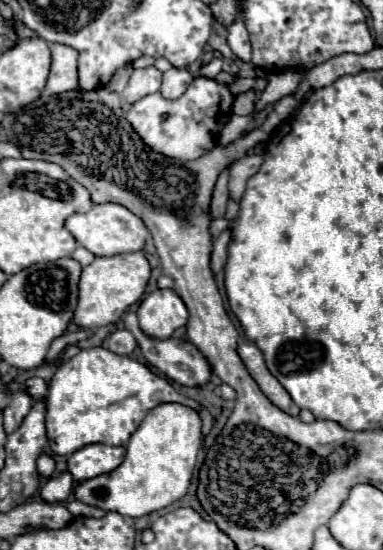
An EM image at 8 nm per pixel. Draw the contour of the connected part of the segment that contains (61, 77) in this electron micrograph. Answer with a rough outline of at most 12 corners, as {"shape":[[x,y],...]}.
{"shape":[[50,44],[48,94],[78,88],[78,52]]}

